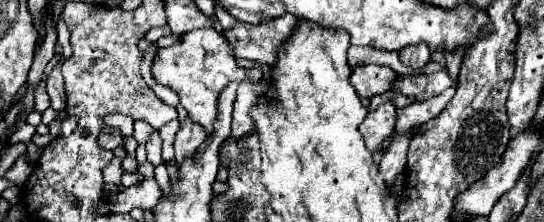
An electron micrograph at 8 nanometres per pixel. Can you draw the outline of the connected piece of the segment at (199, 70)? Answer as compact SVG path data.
M203 28L203 30L193 30L181 34L181 40L173 46L159 48L155 58L153 58L153 78L157 84L171 88L177 92L181 106L187 110L191 120L197 120L209 134L213 130L213 116L217 108L217 96L225 84L231 80L237 82L259 82L263 72L261 68L239 68L235 62L235 56L229 48L229 42L221 32L213 28Z

